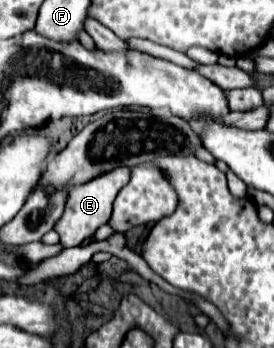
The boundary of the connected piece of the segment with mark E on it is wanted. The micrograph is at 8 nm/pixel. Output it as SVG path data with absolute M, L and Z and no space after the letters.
M119 167L113 169L105 175L99 175L97 179L85 183L85 185L77 185L69 189L69 201L65 207L63 217L59 219L59 223L55 225L55 231L61 235L61 245L63 247L75 247L81 245L83 239L91 237L95 233L97 227L105 225L111 219L111 207L113 201L117 197L117 193L121 191L121 187L129 181L129 169L127 167Z

